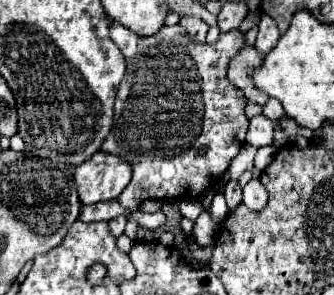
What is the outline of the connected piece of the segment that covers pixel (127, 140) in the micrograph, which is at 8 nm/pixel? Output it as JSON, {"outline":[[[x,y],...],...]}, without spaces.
{"outline":[[[111,22],[111,40],[119,46],[127,60],[125,76],[117,90],[113,128],[101,152],[123,158],[133,168],[131,184],[121,192],[119,200],[129,210],[137,210],[141,200],[187,200],[199,198],[205,188],[213,188],[219,178],[229,170],[231,160],[239,154],[245,144],[245,132],[249,120],[243,112],[245,96],[227,80],[227,64],[239,52],[243,34],[229,30],[219,36],[215,44],[199,44],[189,38],[181,26],[163,26],[153,36],[137,36],[125,26]]]}

